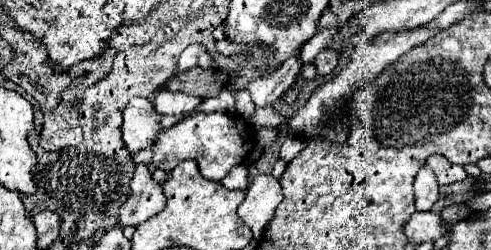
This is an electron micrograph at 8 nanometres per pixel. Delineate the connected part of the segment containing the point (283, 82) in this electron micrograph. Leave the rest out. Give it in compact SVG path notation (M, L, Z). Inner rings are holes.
M289 58L287 62L283 62L283 66L275 72L269 74L267 78L255 78L247 84L247 90L255 102L255 106L273 106L275 100L279 98L281 92L285 92L285 88L291 86L297 70L299 70L301 60Z

